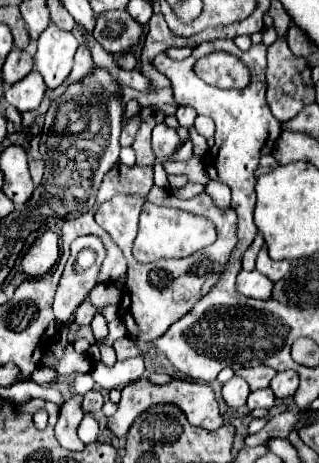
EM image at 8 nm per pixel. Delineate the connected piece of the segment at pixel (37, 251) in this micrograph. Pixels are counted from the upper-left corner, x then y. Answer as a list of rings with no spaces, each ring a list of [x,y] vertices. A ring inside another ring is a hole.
[[[47,230],[31,244],[31,248],[21,260],[21,266],[29,278],[39,278],[39,276],[45,276],[57,264],[57,258],[59,258],[57,234]]]

